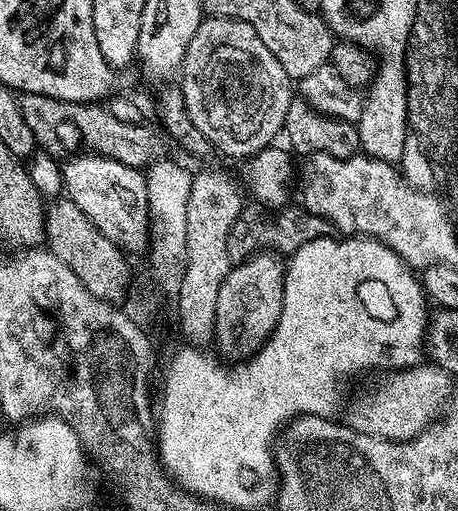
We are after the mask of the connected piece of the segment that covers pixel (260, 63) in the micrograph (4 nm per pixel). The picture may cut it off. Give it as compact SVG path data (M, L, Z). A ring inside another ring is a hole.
M222 17L204 18L197 33L193 33L193 41L189 41L189 49L185 49L182 75L183 104L189 113L189 121L193 121L193 125L207 138L214 150L216 147L217 150L243 161L272 146L278 140L275 139L278 135L280 138L293 98L293 81L285 73L285 69L281 69L277 57L273 57L273 53L265 49L265 41L261 41L257 29L253 29L251 23Z

